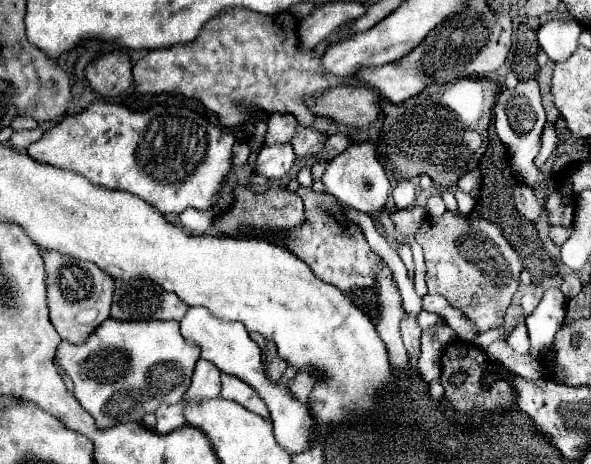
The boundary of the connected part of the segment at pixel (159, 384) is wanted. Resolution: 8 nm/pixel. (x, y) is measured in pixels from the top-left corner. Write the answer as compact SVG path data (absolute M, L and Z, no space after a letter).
M107 318L87 340L87 344L75 346L67 344L65 340L57 348L57 362L59 366L69 374L69 378L75 384L73 396L77 402L95 418L97 428L105 430L119 422L141 422L145 414L155 412L161 402L175 404L183 400L183 394L187 392L193 376L195 362L201 358L201 348L193 342L187 342L179 332L179 322L121 322Z

